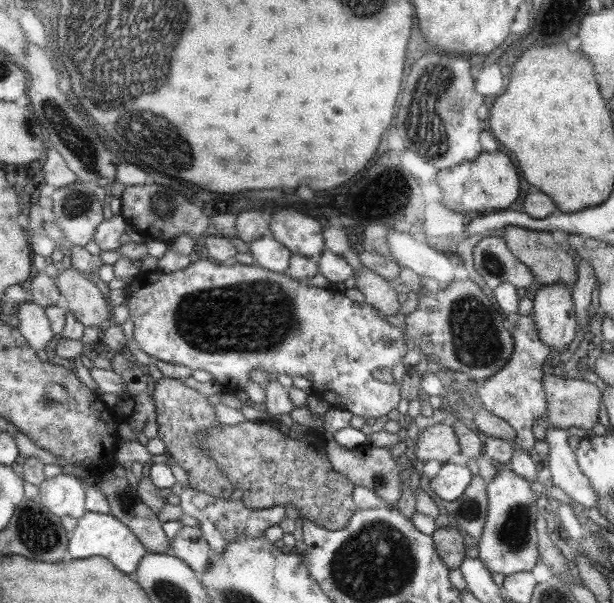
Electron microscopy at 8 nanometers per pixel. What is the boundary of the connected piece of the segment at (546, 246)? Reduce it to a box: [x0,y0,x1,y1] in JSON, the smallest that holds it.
[501,226,578,288]

